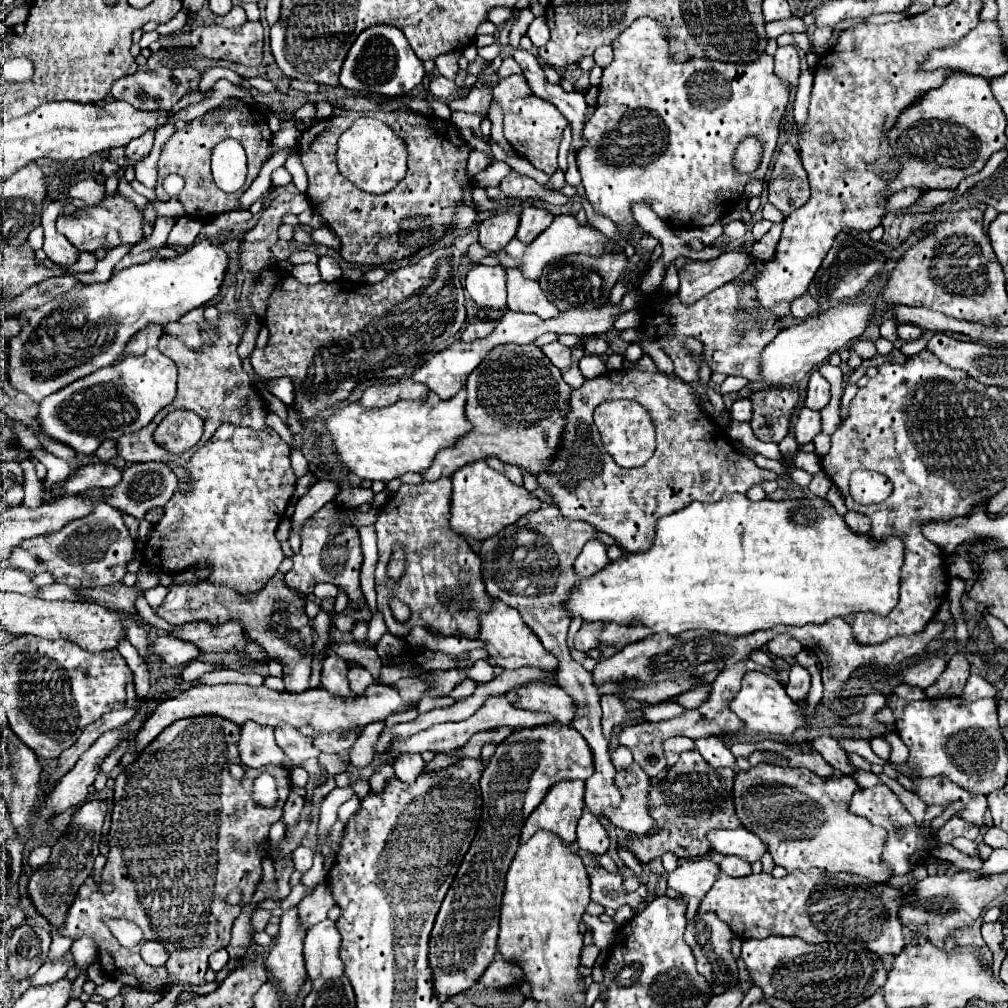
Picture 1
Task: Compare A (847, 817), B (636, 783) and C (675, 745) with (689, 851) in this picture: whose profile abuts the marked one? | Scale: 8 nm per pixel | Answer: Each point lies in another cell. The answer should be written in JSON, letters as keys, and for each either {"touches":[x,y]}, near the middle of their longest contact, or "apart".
{"A":{"touches":[733,799]},"B":{"touches":[649,814]},"C":{"touches":[680,754]}}

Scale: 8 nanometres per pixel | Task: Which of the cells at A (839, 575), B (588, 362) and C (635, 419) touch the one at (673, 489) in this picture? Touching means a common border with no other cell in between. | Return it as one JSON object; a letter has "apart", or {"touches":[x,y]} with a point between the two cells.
{"A":{"touches":[681,509]},"B":{"touches":[597,375]},"C":{"touches":[600,434]}}

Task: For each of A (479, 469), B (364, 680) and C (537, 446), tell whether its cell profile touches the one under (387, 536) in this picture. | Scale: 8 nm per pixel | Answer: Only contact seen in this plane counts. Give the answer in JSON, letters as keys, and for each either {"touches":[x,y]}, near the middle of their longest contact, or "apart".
{"A":{"touches":[449,513]},"B":"apart","C":{"touches":[437,479]}}

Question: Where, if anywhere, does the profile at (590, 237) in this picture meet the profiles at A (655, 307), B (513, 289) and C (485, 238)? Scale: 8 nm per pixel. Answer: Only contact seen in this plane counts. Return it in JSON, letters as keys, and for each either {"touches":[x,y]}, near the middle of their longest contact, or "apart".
{"A":"apart","B":{"touches":[527,277]},"C":{"touches":[508,242]}}

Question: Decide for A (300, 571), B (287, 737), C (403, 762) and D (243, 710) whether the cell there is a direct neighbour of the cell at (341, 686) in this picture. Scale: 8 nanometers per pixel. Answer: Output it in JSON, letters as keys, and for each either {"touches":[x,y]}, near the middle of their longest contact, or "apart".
{"A":"apart","B":"apart","C":"apart","D":{"touches":[335,694]}}

